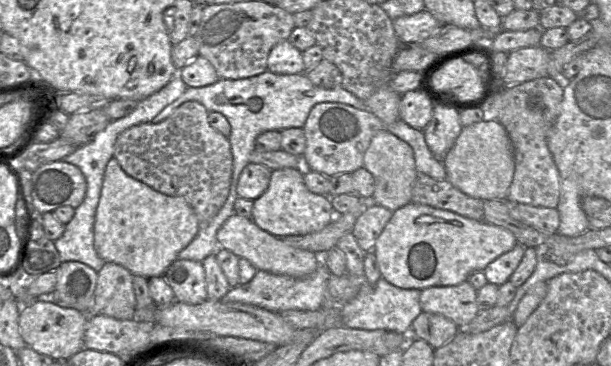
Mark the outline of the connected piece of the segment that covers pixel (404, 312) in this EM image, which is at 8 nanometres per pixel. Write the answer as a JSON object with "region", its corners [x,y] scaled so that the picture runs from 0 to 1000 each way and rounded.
{"region":[[[622,760],[614,776],[601,770],[586,803],[556,833],[560,888],[596,902],[637,902],[656,913],[671,913],[679,869],[689,858],[687,801],[684,790],[660,790]]]}

